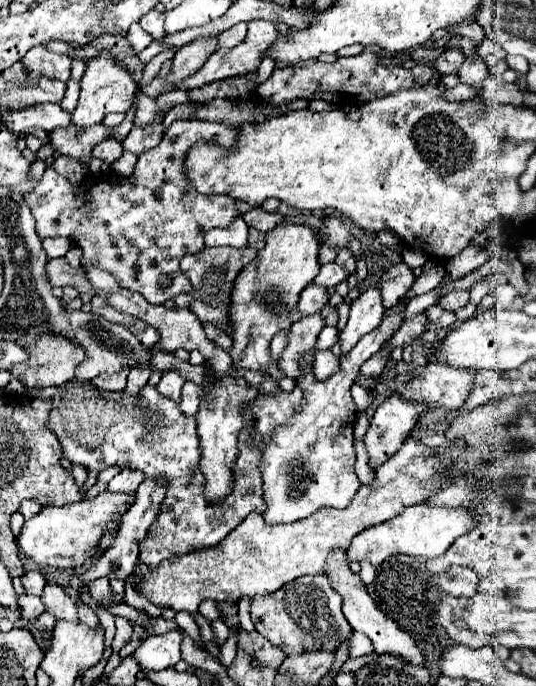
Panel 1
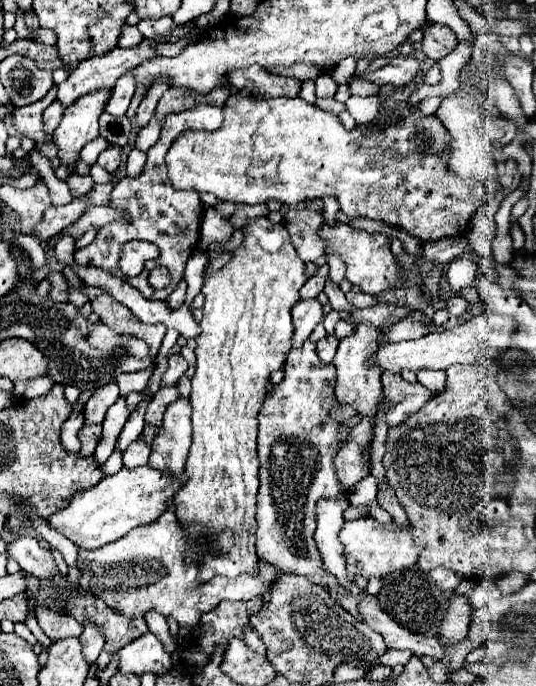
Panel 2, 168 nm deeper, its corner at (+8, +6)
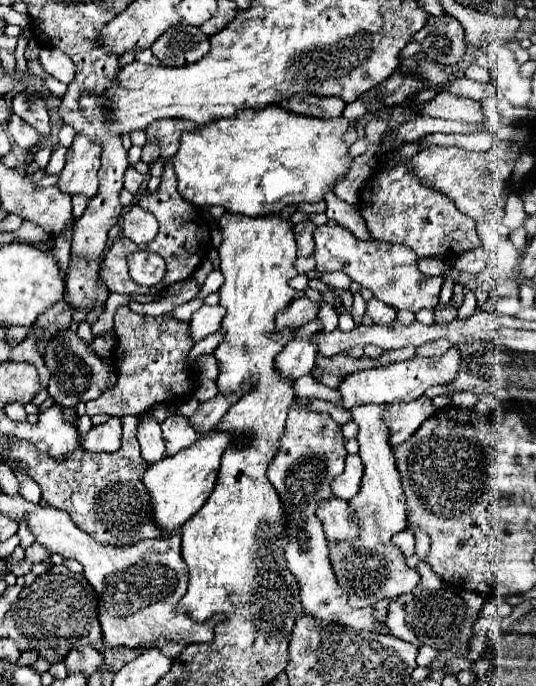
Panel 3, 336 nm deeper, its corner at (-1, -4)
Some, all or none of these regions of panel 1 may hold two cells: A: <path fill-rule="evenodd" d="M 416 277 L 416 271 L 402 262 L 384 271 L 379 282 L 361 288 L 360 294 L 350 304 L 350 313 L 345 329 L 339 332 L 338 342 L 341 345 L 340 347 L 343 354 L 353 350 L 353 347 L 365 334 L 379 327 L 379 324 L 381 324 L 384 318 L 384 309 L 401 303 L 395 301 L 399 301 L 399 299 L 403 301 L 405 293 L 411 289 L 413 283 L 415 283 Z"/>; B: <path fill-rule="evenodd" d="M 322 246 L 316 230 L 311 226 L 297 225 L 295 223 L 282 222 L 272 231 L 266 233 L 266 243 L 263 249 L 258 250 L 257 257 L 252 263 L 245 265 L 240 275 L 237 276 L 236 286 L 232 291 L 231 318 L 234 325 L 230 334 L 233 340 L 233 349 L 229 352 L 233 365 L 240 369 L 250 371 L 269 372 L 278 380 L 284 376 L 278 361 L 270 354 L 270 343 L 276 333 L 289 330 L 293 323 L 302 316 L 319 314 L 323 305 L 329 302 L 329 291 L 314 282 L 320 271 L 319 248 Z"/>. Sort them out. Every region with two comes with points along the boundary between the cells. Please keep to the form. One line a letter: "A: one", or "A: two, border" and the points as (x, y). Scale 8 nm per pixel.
A: two, border (381, 281), (381, 301), (386, 307)
B: two, border (313, 282), (311, 281), (299, 293), (296, 306), (301, 316)

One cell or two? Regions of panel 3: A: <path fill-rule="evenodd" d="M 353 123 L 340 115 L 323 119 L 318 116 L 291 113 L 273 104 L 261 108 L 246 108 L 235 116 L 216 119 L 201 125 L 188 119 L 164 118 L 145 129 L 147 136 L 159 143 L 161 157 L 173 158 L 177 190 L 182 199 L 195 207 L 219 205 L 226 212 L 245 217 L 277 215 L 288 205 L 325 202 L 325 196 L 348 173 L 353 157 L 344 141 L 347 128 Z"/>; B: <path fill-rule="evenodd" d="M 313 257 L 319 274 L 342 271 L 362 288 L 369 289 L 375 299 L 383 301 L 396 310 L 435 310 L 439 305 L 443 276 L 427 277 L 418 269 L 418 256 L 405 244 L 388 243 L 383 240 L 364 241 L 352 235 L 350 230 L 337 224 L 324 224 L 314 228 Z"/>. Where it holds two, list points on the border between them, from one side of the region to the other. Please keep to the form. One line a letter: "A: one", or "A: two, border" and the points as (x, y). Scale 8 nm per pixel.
A: two, border (202, 125), (198, 130), (185, 131), (179, 137), (179, 145), (173, 157)
B: one

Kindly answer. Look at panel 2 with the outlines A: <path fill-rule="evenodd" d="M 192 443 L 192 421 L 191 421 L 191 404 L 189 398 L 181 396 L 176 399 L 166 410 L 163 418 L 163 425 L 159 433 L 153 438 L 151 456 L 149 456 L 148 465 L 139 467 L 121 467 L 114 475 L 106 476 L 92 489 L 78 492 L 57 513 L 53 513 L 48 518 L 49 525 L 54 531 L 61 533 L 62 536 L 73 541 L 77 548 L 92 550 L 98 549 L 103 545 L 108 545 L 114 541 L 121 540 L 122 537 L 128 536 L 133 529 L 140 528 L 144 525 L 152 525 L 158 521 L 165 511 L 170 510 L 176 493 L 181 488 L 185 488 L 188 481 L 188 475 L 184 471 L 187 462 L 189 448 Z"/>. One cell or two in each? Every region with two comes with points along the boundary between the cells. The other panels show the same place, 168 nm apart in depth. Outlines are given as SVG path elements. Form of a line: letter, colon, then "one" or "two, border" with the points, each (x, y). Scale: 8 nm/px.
A: two, border (148, 464), (155, 468), (165, 468), (171, 473), (183, 470)

